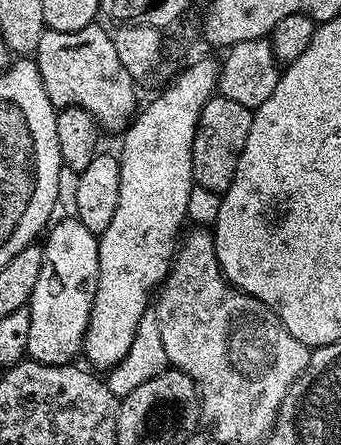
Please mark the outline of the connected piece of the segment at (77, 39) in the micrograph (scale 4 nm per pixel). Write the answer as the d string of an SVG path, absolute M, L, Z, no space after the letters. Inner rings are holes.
M100 26L80 28L80 32L45 29L36 51L38 71L44 92L48 92L48 100L53 106L84 108L84 112L92 115L103 131L122 132L130 125L140 106L138 94L134 91L136 80L128 68L120 64L111 31L101 30Z

